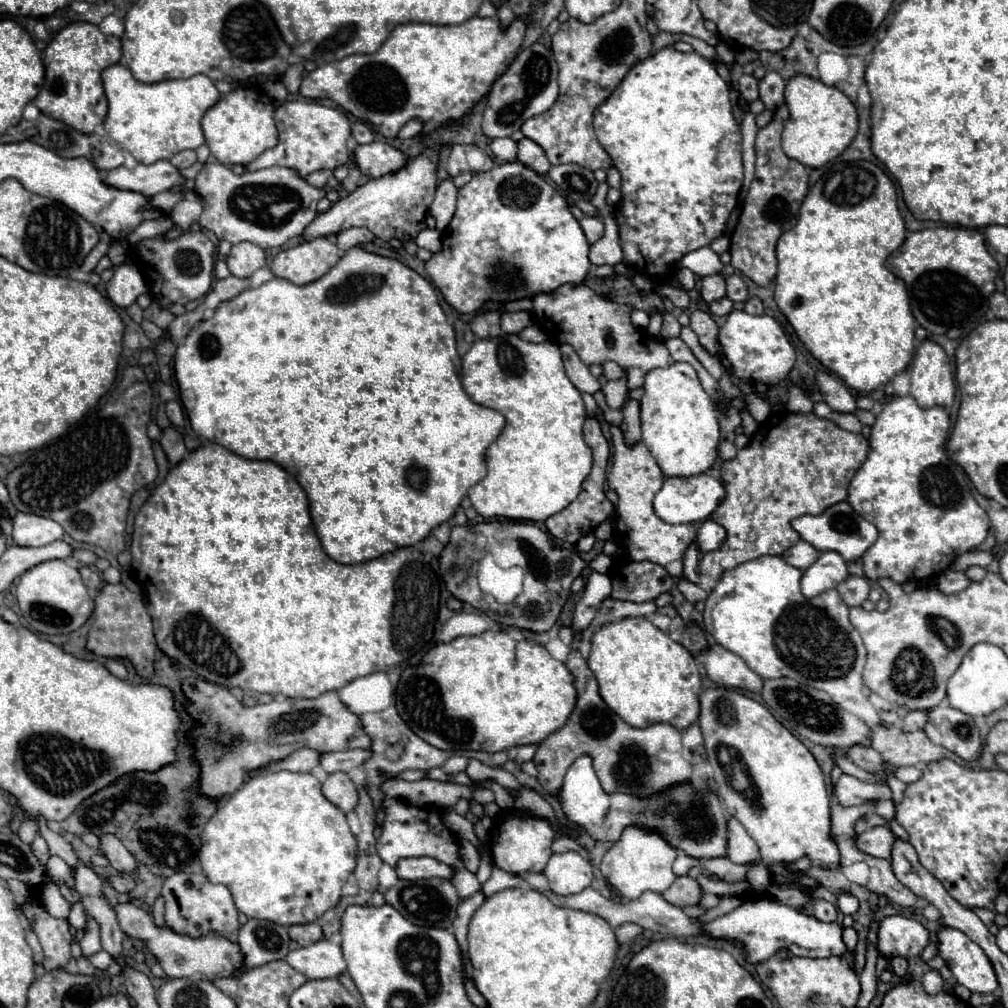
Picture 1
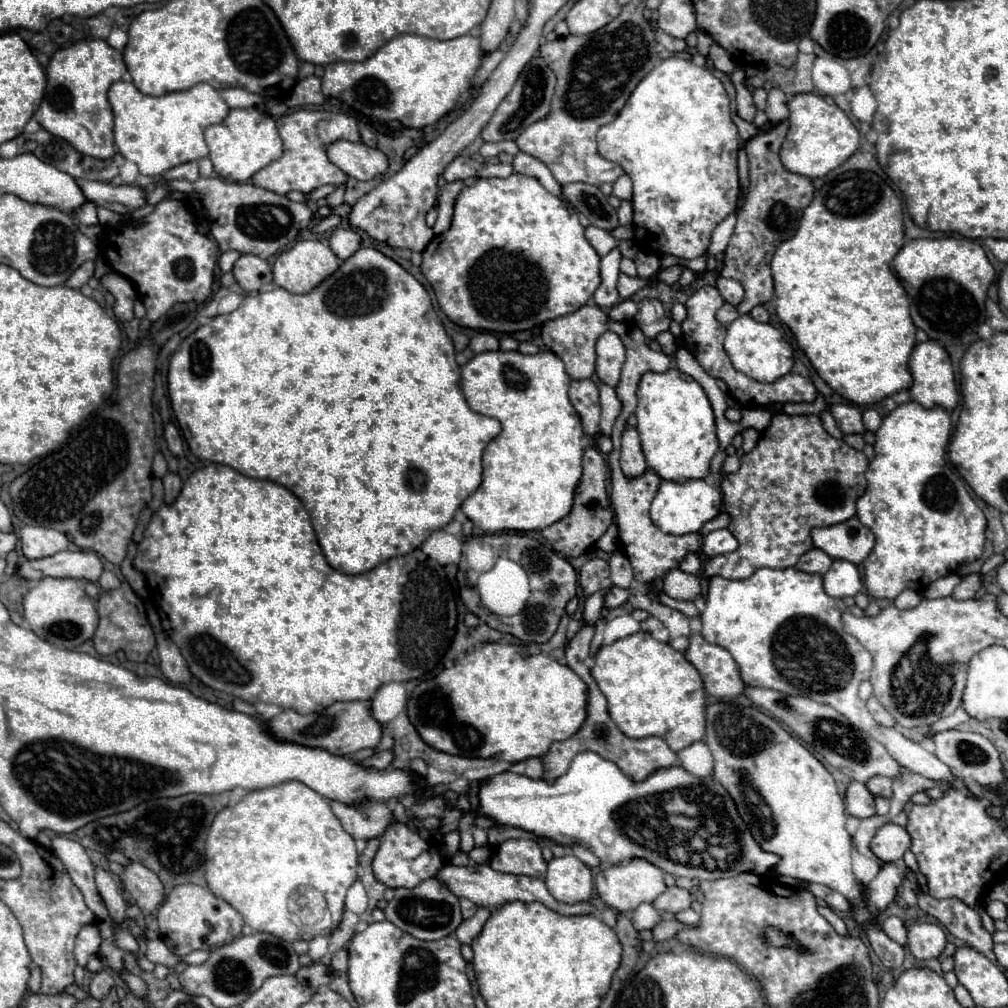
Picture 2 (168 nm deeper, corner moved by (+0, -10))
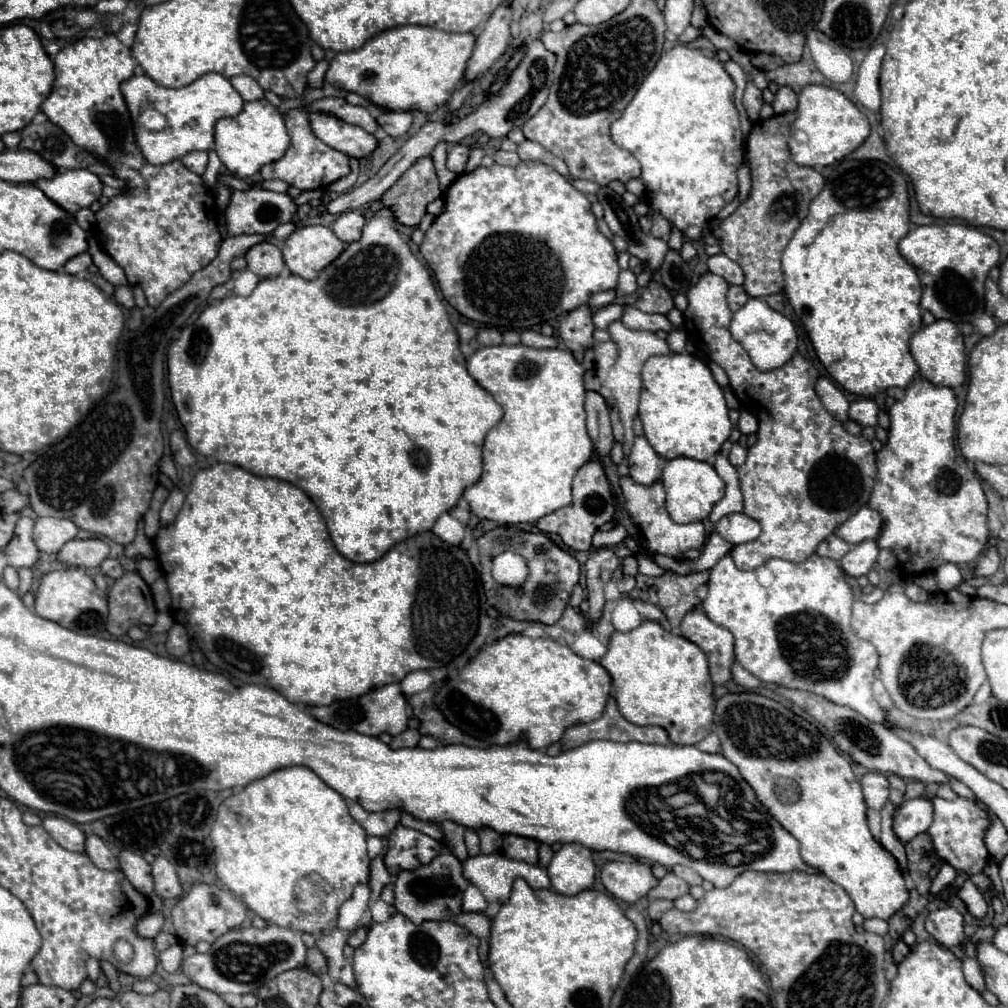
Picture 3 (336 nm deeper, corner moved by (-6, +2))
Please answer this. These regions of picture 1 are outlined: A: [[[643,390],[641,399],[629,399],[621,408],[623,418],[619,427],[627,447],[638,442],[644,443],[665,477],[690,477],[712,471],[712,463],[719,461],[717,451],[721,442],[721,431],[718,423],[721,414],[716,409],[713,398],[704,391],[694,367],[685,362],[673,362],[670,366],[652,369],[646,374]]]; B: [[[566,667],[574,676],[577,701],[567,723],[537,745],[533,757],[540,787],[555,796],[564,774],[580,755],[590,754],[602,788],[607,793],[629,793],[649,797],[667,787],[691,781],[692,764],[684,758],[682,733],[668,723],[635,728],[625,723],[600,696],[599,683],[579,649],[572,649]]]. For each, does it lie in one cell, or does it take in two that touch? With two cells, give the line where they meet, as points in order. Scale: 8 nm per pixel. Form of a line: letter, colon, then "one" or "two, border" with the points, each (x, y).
A: two, border (639, 400), (640, 421), (641, 441)
B: one

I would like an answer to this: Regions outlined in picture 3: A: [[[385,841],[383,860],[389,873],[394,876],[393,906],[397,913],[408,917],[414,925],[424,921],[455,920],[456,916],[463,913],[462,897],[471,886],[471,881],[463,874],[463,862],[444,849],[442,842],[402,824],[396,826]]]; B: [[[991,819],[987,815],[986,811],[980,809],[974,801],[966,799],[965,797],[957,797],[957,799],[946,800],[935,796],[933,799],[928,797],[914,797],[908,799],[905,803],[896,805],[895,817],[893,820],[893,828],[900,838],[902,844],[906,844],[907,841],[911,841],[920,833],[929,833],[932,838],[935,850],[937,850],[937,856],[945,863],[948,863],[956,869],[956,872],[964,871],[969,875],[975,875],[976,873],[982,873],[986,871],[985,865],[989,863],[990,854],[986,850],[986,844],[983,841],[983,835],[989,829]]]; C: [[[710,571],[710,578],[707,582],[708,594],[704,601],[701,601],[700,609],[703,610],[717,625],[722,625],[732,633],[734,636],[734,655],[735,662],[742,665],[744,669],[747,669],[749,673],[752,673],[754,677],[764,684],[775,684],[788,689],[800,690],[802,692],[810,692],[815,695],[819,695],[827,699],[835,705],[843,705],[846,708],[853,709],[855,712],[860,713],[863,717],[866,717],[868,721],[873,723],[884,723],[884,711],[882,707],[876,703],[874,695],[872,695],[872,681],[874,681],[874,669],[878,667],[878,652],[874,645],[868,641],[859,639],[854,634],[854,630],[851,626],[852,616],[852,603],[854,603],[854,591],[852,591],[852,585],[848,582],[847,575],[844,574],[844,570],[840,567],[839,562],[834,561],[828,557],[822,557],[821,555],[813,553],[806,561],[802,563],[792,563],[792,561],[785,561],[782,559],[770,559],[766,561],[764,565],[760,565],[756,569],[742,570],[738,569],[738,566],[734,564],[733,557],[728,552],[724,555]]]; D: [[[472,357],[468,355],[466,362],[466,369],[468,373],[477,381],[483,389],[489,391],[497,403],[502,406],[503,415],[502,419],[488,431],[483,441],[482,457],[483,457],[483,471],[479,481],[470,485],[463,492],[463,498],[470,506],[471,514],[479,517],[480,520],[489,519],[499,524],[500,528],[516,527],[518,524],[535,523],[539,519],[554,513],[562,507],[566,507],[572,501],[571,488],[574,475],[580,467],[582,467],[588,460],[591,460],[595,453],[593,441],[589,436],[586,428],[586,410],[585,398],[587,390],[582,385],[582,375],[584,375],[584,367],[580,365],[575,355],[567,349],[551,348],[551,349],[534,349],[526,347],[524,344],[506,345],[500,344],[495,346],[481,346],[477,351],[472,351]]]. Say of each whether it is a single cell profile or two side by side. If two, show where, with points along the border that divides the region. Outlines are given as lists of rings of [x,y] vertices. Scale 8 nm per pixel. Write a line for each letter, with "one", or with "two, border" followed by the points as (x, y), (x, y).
A: two, border (443, 848), (424, 864), (420, 864), (416, 868), (403, 869), (393, 875)
B: two, border (932, 799), (933, 816), (926, 829), (927, 831)
C: one
D: one

